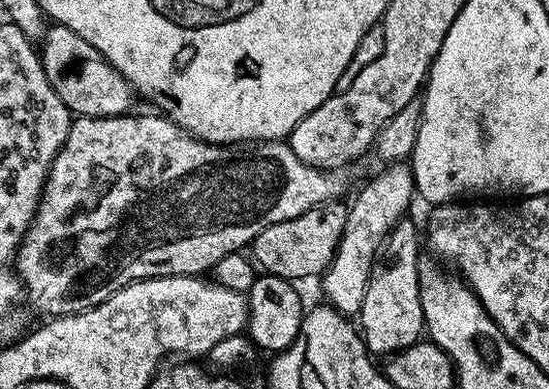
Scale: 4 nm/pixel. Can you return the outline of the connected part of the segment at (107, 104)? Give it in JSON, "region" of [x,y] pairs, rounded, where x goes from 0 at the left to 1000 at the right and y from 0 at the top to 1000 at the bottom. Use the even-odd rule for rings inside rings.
{"region":[[[109,64],[91,67],[73,103],[71,139],[93,229],[107,239],[107,260],[115,260],[135,298],[209,301],[240,278],[235,272],[246,257],[246,237],[235,211],[191,154],[173,116],[158,116],[144,85],[129,85],[129,75]]]}

